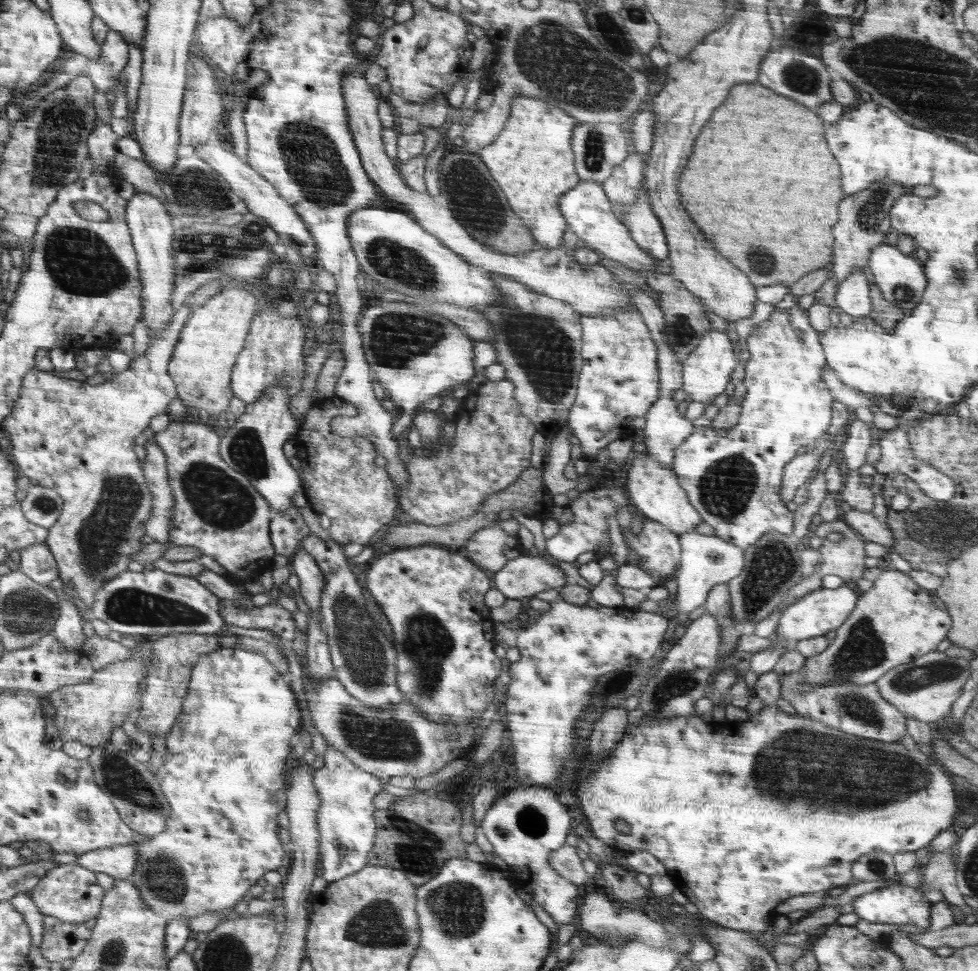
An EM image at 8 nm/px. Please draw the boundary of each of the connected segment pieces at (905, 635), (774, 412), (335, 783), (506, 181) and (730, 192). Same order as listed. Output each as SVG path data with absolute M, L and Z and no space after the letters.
M896 568L882 569L873 586L857 598L856 608L850 616L835 630L836 637L830 641L828 648L805 658L804 684L798 681L794 694L804 696L812 692L808 684L850 682L854 686L864 686L876 683L894 667L936 650L940 640L947 638L948 630L950 614L932 602L929 590L924 590Z
M798 304L788 309L775 310L770 314L768 320L760 322L747 338L748 353L750 353L750 359L745 362L745 378L743 384L748 389L744 396L743 402L741 402L741 415L739 421L729 428L728 430L722 430L720 433L716 433L714 428L708 427L695 427L693 433L684 440L678 448L676 448L673 472L677 475L680 485L688 494L690 503L693 507L701 513L702 521L706 524L710 524L714 528L714 535L718 538L726 539L730 543L742 548L747 549L748 546L756 544L764 534L768 534L770 530L778 530L786 536L791 536L794 529L794 512L790 511L790 508L784 504L782 497L780 497L780 486L782 486L782 480L784 478L784 470L790 460L796 458L796 450L802 448L802 446L808 446L815 442L817 438L824 435L831 422L832 416L832 404L835 402L835 398L827 386L826 381L823 380L822 371L825 370L827 360L825 352L821 346L821 340L819 339L819 333L811 325L810 314L808 310L801 308Z
M328 745L324 766L314 772L314 788L321 799L316 812L319 835L318 872L329 884L363 870L376 838L374 797L384 791L381 779L352 764L336 747Z
M526 96L514 98L506 132L478 153L505 193L513 211L533 233L534 242L540 249L552 250L563 245L562 238L568 224L558 204L566 192L581 182L573 152L573 132L578 124L562 108L546 104L546 101Z
M757 82L740 83L732 88L734 92L730 92L730 100L726 100L726 104L722 104L722 108L718 108L718 112L714 112L714 120L710 120L710 124L706 124L706 128L702 128L702 136L698 136L698 144L694 144L694 156L690 156L690 164L686 164L686 172L682 172L682 180L678 180L678 194L682 196L682 204L686 208L686 212L690 212L690 220L694 220L694 224L698 224L698 228L702 228L702 232L706 232L706 238L714 244L714 248L718 248L718 252L722 252L722 256L726 256L728 260L734 260L734 264L738 264L738 268L742 268L742 272L749 276L749 280L757 287L770 286L772 284L784 283L791 287L798 282L804 275L810 272L829 266L830 258L832 258L832 244L834 244L834 236L832 236L832 226L838 222L838 202L844 198L844 192L840 188L840 168L838 162L834 160L834 156L828 150L829 139L826 138L826 130L824 124L828 125L826 120L822 120L822 116L818 115L818 110L808 110L784 96L774 94L773 89L766 88Z

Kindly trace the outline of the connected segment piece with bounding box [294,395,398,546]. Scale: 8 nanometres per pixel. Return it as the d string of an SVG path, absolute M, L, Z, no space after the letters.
M336 395L324 398L312 406L303 420L303 425L294 434L297 453L304 463L301 464L301 488L314 512L320 515L326 514L330 518L331 541L335 542L337 546L348 544L368 545L370 538L380 528L384 528L384 524L388 524L394 518L396 504L398 504L394 486L390 490L390 478L388 478L387 470L374 464L374 458L376 458L374 450L354 448L352 438L340 438L337 434L330 432L330 420L334 416L356 416L357 414L357 407L350 404L349 401L344 401Z

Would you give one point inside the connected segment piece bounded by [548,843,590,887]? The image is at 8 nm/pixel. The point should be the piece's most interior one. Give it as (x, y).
(564, 861)

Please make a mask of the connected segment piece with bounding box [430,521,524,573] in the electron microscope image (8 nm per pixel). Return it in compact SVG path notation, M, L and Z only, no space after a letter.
M500 521L492 522L470 536L469 542L464 544L462 550L446 547L444 544L430 544L434 545L444 547L444 550L452 551L452 554L464 554L468 562L495 573L510 562L510 559L520 556L524 551L517 534L506 534L500 528Z

